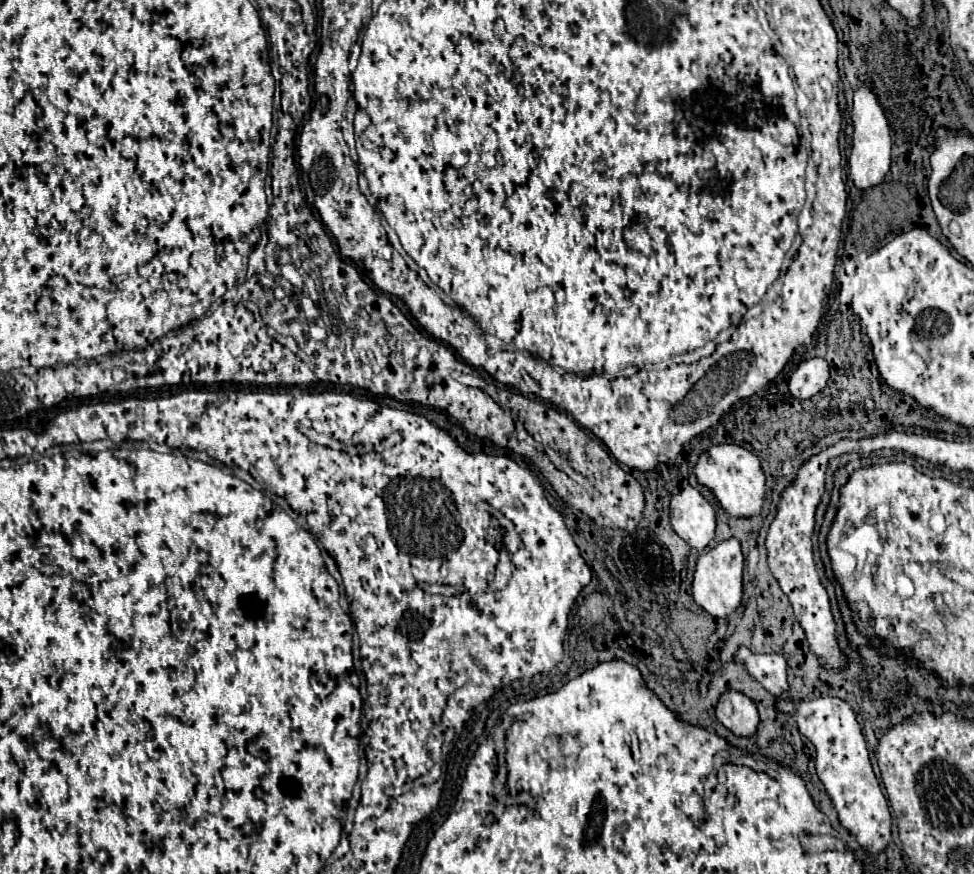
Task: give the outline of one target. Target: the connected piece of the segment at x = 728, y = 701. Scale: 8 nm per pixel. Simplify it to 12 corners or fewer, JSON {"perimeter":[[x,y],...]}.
{"perimeter":[[732,689],[720,695],[716,717],[736,735],[758,727],[756,703]]}

